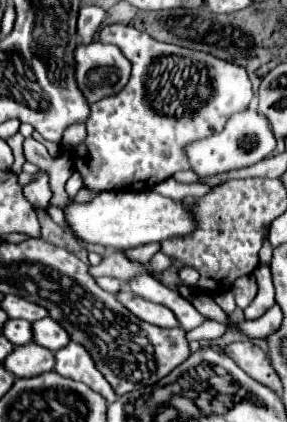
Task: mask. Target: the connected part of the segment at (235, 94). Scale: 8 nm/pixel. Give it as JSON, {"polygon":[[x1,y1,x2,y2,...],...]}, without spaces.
{"polygon":[[127,24,105,26,99,32,99,38,105,44,119,46,119,50,131,60,133,70,127,86,119,94,101,98,91,106,91,116,87,120,87,140,73,150,73,166,83,176,85,186,91,190,105,192,139,188,145,186,145,182,149,190,179,170,191,170,187,164,185,146,221,132,229,116,233,112,247,110,253,98,247,70,231,62,223,62,209,54,187,50,175,44,157,42,149,34,143,34]]}

